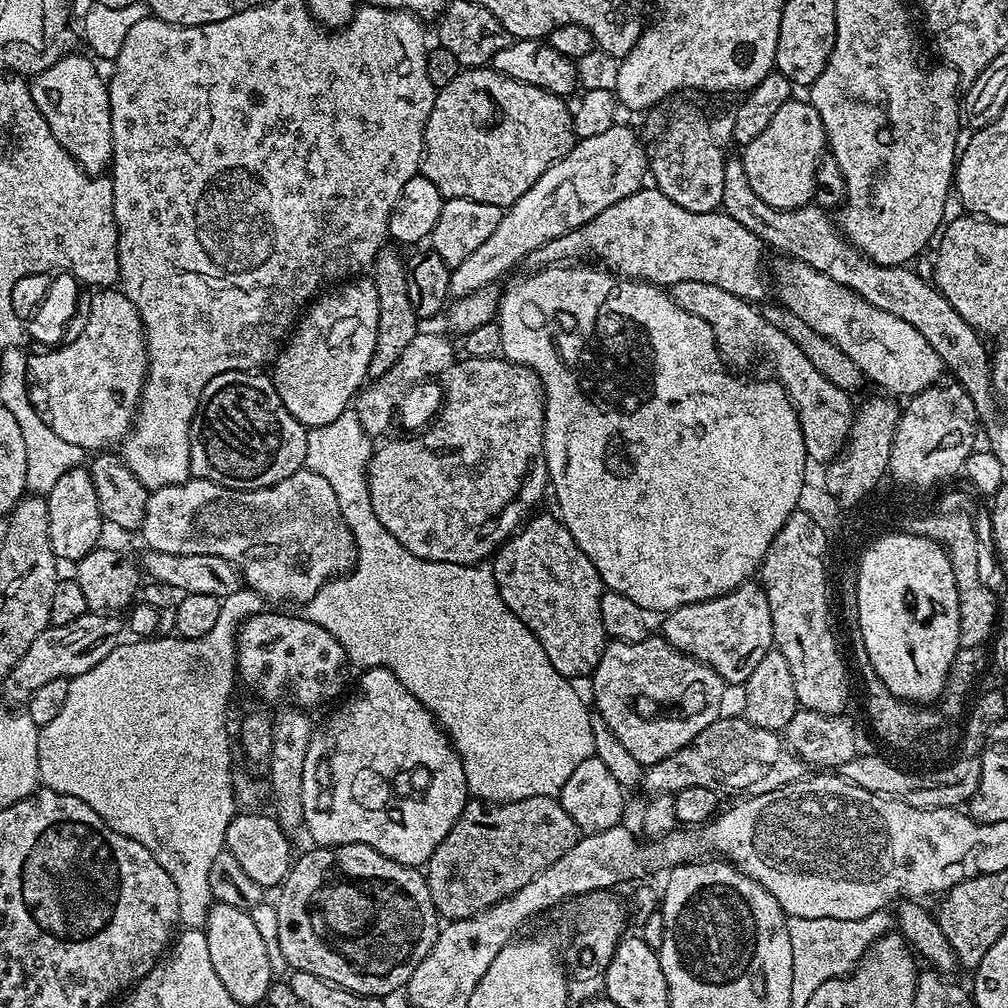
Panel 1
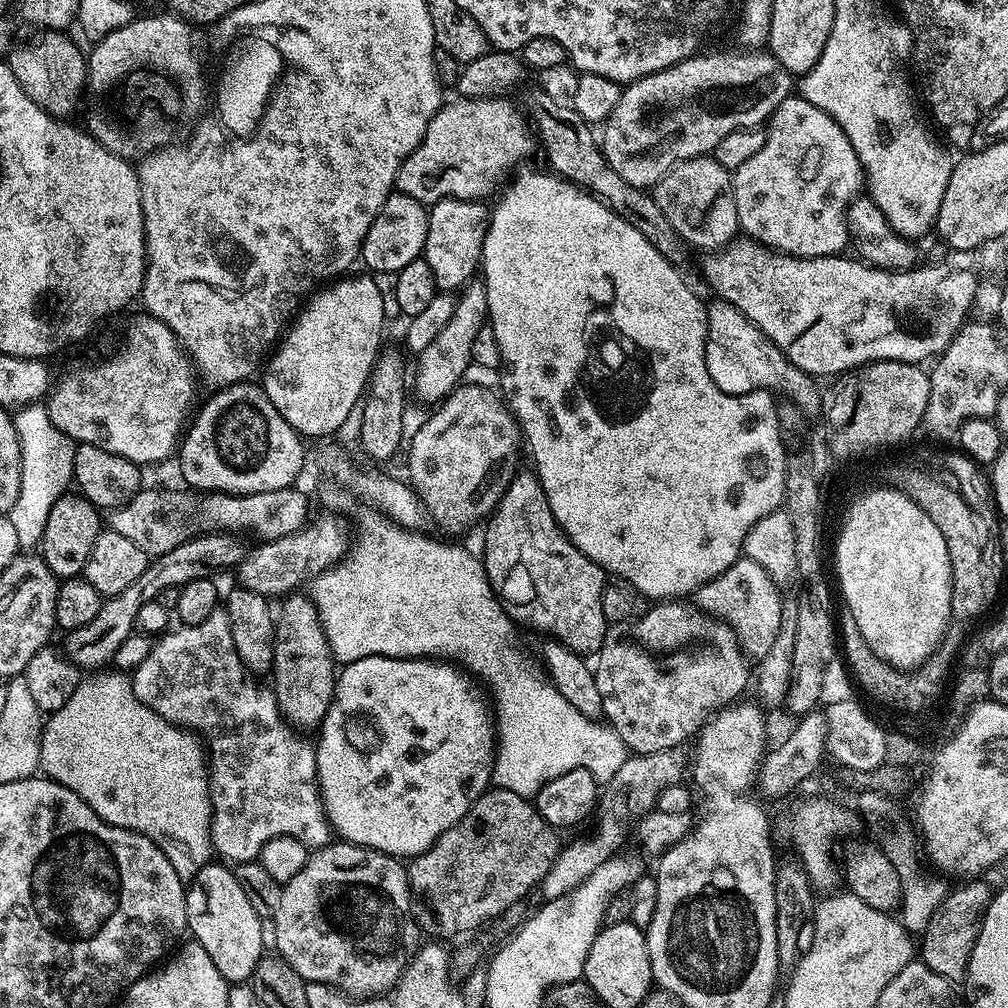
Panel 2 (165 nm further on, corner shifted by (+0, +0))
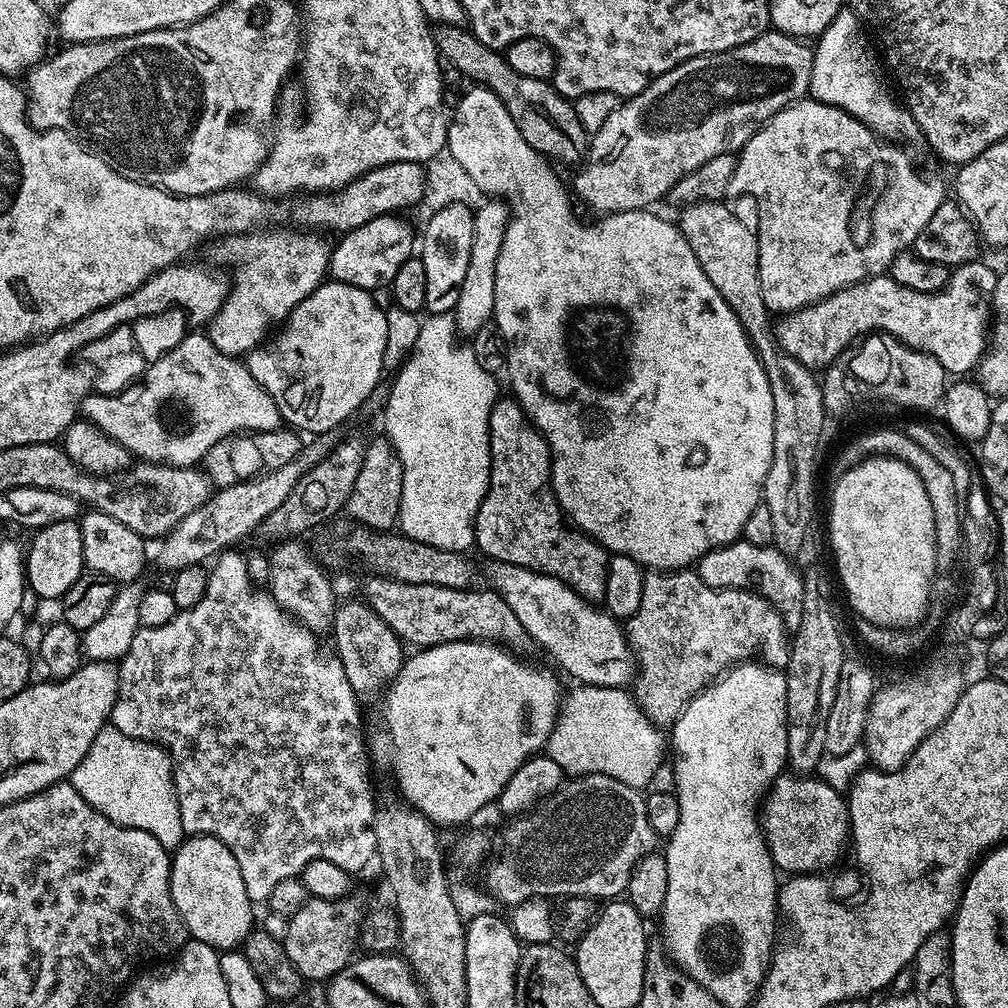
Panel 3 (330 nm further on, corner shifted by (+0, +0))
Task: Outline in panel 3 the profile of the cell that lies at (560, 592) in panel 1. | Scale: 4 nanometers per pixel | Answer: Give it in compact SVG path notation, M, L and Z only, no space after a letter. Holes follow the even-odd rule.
M514 398L507 399L497 399L495 406L490 410L488 437L492 469L488 493L476 515L475 547L481 548L486 554L485 557L493 560L520 564L523 568L545 572L548 576L558 578L563 584L570 585L583 600L603 601L606 594L609 553L589 536L565 523L566 517L561 512L552 489L552 451L549 450L544 435L529 421L519 402Z

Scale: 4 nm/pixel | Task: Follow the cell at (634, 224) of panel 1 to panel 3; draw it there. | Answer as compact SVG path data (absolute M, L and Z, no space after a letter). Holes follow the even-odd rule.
M980 263L953 267L948 281L936 292L910 290L894 282L888 274L869 276L817 304L787 313L781 319L784 321L775 325L776 342L783 352L808 368L824 370L861 338L869 334L887 334L895 336L907 348L938 358L945 373L963 377L979 365L986 351L992 291L996 289L997 269Z

